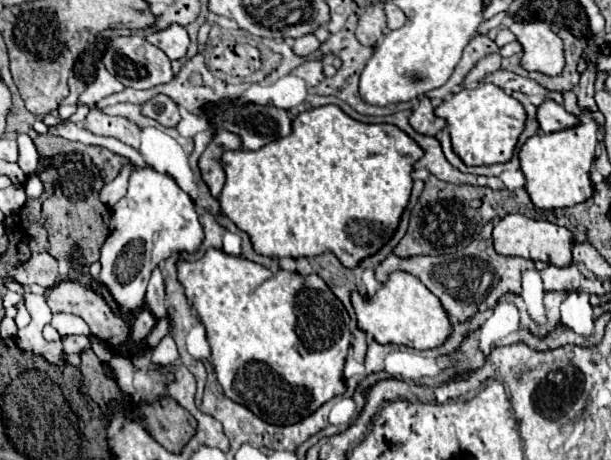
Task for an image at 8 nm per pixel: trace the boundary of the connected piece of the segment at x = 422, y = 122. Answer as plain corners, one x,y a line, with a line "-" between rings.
423,97
419,101
419,107
411,113
409,117
409,125
421,133
421,135
435,135
437,131
441,131
445,127
445,121
439,119
435,113
433,113
433,105
427,97

